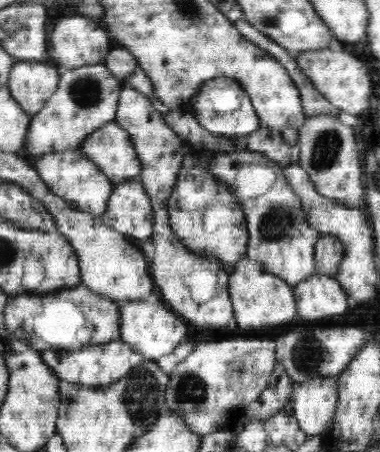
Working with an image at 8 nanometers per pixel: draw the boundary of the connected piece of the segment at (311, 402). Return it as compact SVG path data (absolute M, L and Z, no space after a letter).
M315 377L296 384L290 398L293 417L309 436L324 434L339 401L336 377Z

